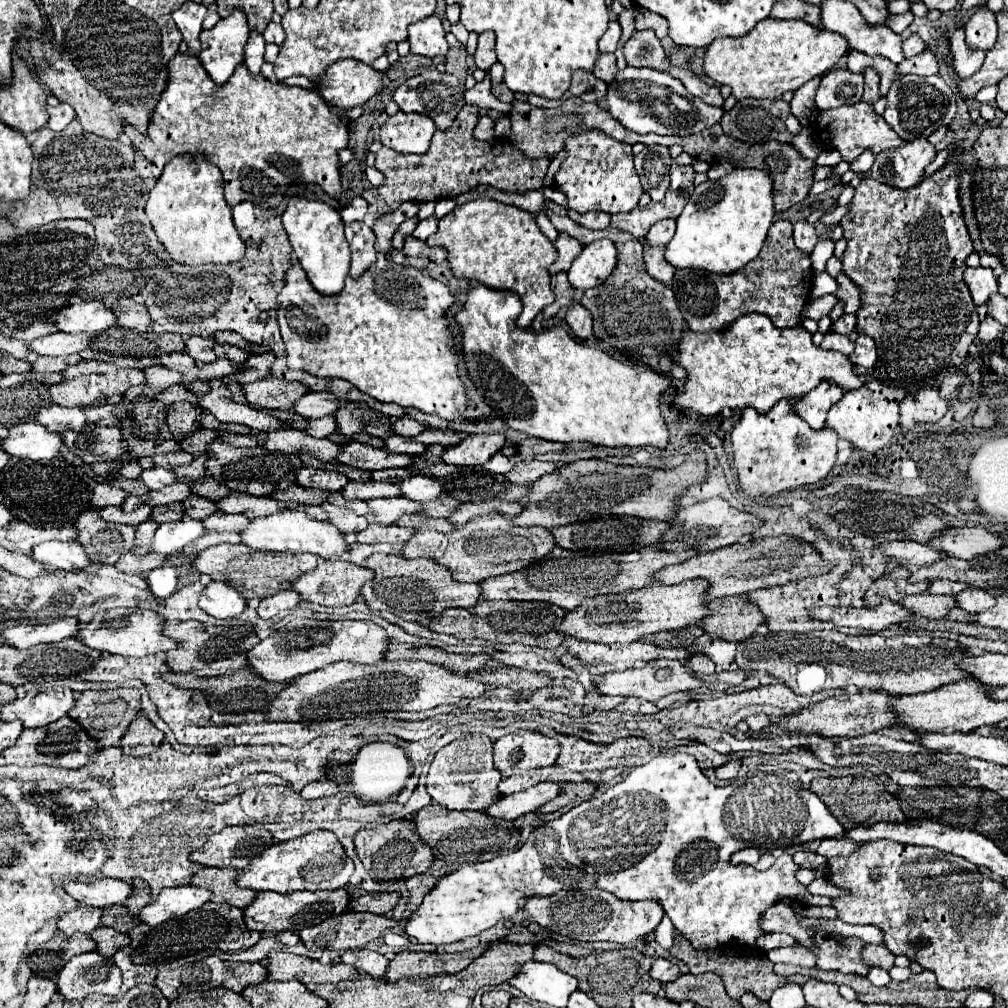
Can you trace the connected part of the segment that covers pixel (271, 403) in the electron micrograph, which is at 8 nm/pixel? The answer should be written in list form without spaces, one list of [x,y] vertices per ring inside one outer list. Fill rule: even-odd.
[[[262,378],[242,386],[242,394],[248,404],[268,410],[290,410],[298,396],[304,396],[308,390],[300,382],[286,382],[278,378]]]

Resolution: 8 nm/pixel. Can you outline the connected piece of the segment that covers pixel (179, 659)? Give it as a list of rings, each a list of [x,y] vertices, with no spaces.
[[[174,622],[162,628],[166,638],[178,642],[178,648],[166,654],[166,664],[172,672],[192,672],[196,676],[222,676],[246,666],[246,652],[258,642],[250,624],[236,626],[206,626],[200,622]]]

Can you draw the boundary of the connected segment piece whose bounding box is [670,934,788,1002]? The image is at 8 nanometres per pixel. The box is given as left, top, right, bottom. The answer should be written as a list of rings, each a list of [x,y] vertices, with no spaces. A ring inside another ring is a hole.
[[[682,934],[674,936],[674,946],[670,948],[670,954],[678,960],[682,960],[692,974],[702,974],[702,972],[714,972],[724,980],[726,992],[730,998],[740,1000],[742,994],[752,992],[754,996],[758,996],[760,1000],[768,1002],[772,992],[784,984],[788,984],[788,980],[784,976],[778,976],[774,972],[774,964],[768,960],[766,952],[762,952],[756,946],[744,946],[744,944],[726,944],[726,946],[718,946],[712,950],[696,950]]]

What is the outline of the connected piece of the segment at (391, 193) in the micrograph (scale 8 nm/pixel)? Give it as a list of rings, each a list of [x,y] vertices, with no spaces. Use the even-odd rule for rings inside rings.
[[[466,104],[450,132],[436,132],[430,144],[430,150],[422,156],[418,154],[400,154],[392,148],[380,148],[376,154],[376,168],[384,174],[384,184],[378,186],[378,194],[386,200],[390,208],[402,202],[428,202],[428,200],[446,200],[456,198],[476,186],[494,186],[502,192],[526,194],[530,190],[540,190],[542,180],[548,170],[550,158],[528,158],[520,152],[508,138],[492,138],[480,142],[472,136],[474,126],[478,124],[478,106]]]

